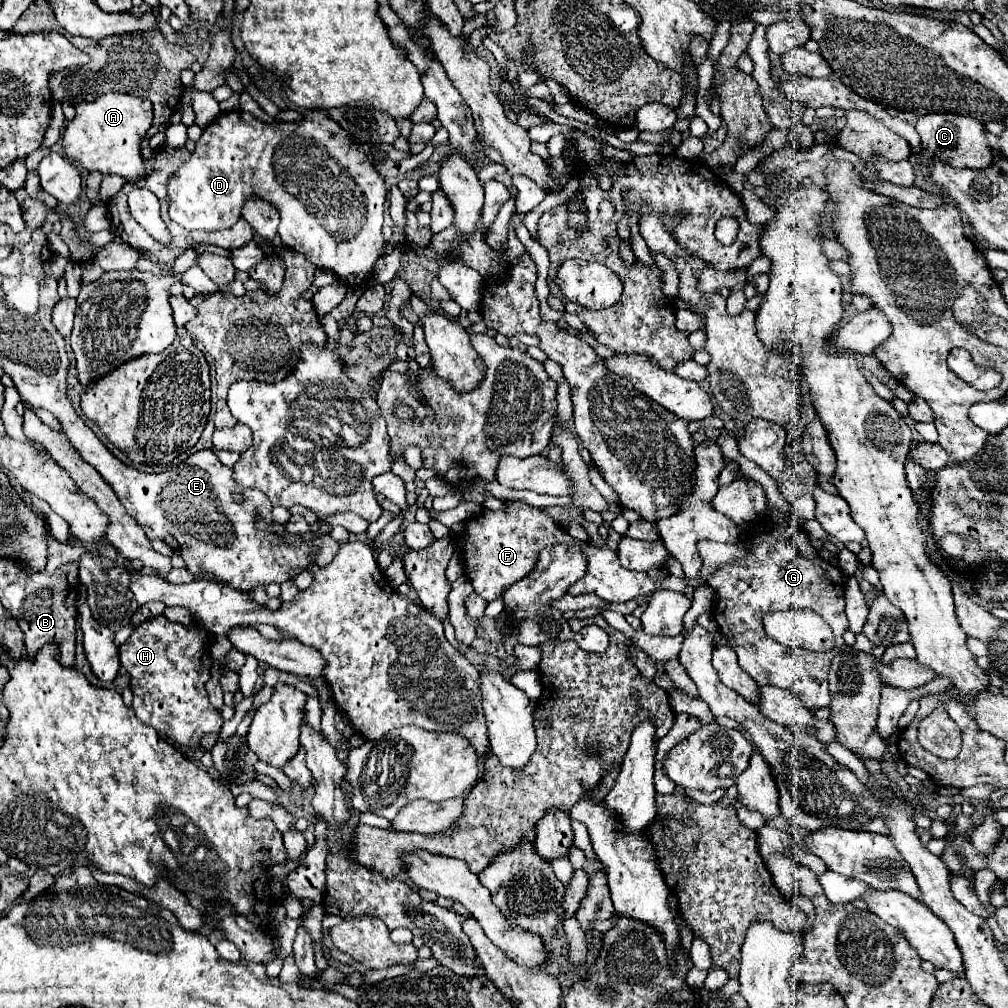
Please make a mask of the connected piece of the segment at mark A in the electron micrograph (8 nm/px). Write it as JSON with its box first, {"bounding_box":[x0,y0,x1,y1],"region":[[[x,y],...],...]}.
{"bounding_box":[62,92,152,182],"region":[[[108,92],[94,102],[82,102],[76,106],[76,116],[66,124],[62,134],[64,154],[78,162],[86,172],[100,172],[102,176],[116,174],[128,182],[136,182],[144,172],[144,158],[140,142],[152,126],[152,102],[130,94]]]}

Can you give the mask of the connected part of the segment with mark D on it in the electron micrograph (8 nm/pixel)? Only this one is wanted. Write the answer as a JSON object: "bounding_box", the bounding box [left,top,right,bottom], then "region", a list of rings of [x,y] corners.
{"bounding_box":[166,110,386,286],"region":[[[232,110],[220,114],[204,128],[202,138],[196,142],[196,150],[166,182],[170,220],[186,230],[232,228],[240,220],[248,196],[256,196],[278,210],[278,234],[284,246],[304,254],[318,268],[332,270],[346,286],[368,284],[374,262],[384,254],[382,214],[386,180],[376,170],[378,160],[386,160],[380,144],[354,140],[330,118],[328,110],[306,110],[300,122],[262,122],[250,112]]]}

